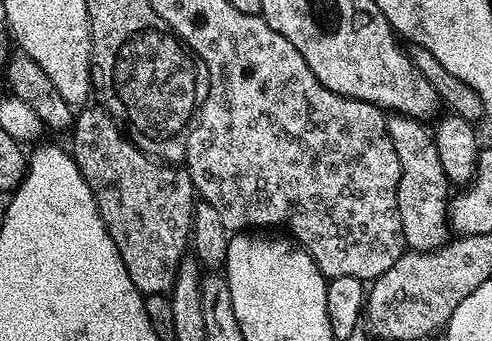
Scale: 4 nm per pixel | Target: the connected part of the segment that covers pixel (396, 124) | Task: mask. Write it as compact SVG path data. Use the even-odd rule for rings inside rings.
M393 115L388 118L387 124L389 138L395 147L395 155L399 155L401 168L397 184L397 202L405 243L410 250L430 253L433 249L440 249L451 237L451 186L439 163L439 151L435 151L435 139L426 122L417 121L413 117Z

